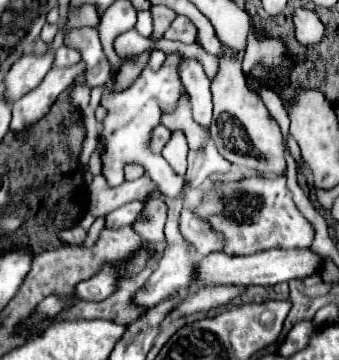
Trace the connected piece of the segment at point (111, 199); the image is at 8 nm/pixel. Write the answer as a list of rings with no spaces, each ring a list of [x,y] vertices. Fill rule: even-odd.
[[[96,175],[88,189],[88,209],[94,217],[106,217],[110,211],[130,203],[130,201],[144,201],[154,183],[144,175],[136,181],[124,181],[118,187],[110,187],[104,175]]]

